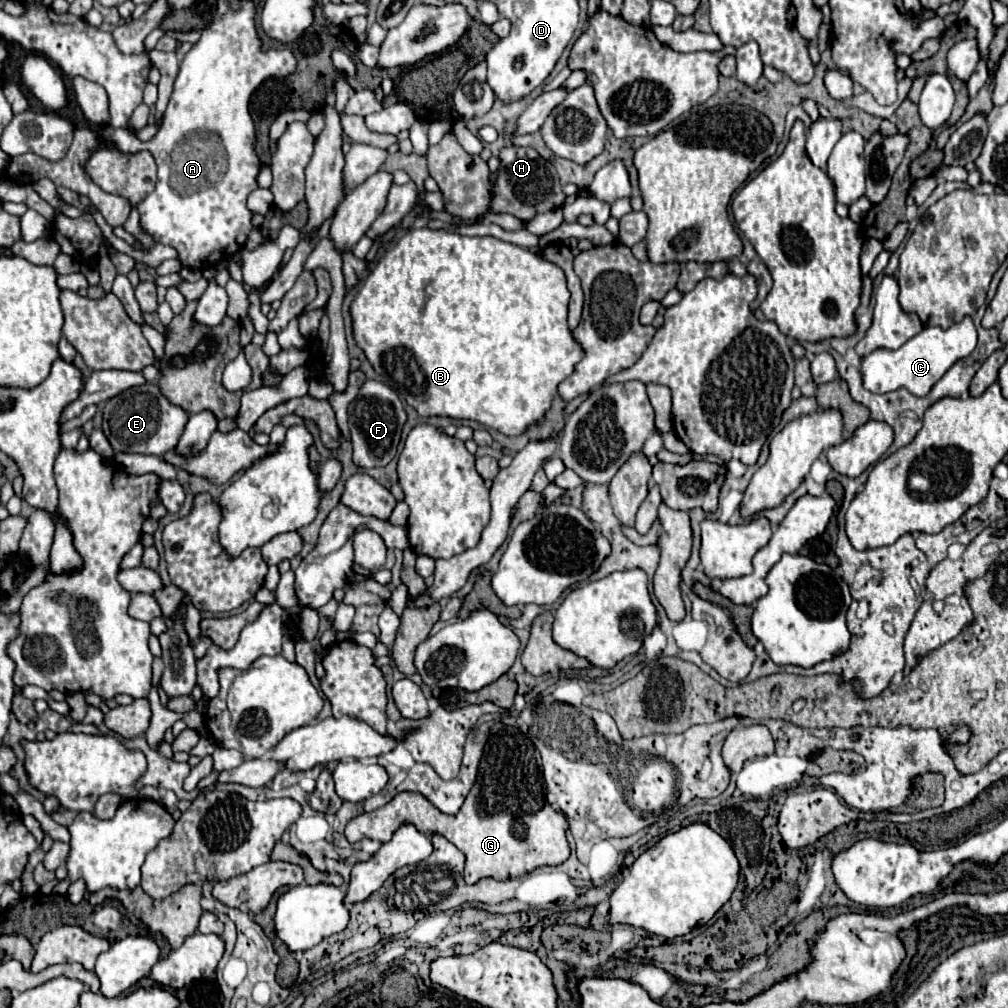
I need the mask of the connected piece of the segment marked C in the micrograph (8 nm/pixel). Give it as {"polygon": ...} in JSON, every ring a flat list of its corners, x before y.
{"polygon":[[966,316,960,324,942,330,940,326,926,326,916,336,912,336,898,350,878,348,862,358,862,384,866,390,884,394,898,388,906,388,916,396,926,396,930,388,944,376,944,372,960,358,966,358,976,348,976,326,970,316]]}

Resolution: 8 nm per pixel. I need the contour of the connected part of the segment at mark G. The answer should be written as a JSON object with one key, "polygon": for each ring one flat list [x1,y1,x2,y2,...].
{"polygon":[[494,722,488,732,476,784,468,792,458,814,450,816,440,812,420,792,398,792,386,806,352,818,344,834,348,842,358,842,362,838,388,842,404,822,414,824,424,834,442,834,462,850,466,856,464,880,468,884,476,884,486,876,496,880,524,876,540,866,558,866,570,856,566,816,546,802,540,752,530,736,502,722]]}

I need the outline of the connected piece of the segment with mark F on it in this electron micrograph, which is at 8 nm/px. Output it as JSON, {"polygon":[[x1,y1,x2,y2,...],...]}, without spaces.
{"polygon":[[364,380,364,384,358,390,358,396,348,406,348,428,352,434,354,464,362,468,386,466,396,456,404,422,406,422,406,412,398,394,382,382]]}

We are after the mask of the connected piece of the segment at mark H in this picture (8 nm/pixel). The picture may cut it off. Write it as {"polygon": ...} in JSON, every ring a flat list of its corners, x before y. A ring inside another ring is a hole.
{"polygon":[[508,146,500,154,500,168,496,174,496,180,492,184,492,200,490,200,490,212,492,214,502,214,508,212,522,222,528,222,540,212,548,212,554,206,562,206,564,202,564,192,558,180,558,174,554,166,544,160,534,148,522,148,522,146]]}

